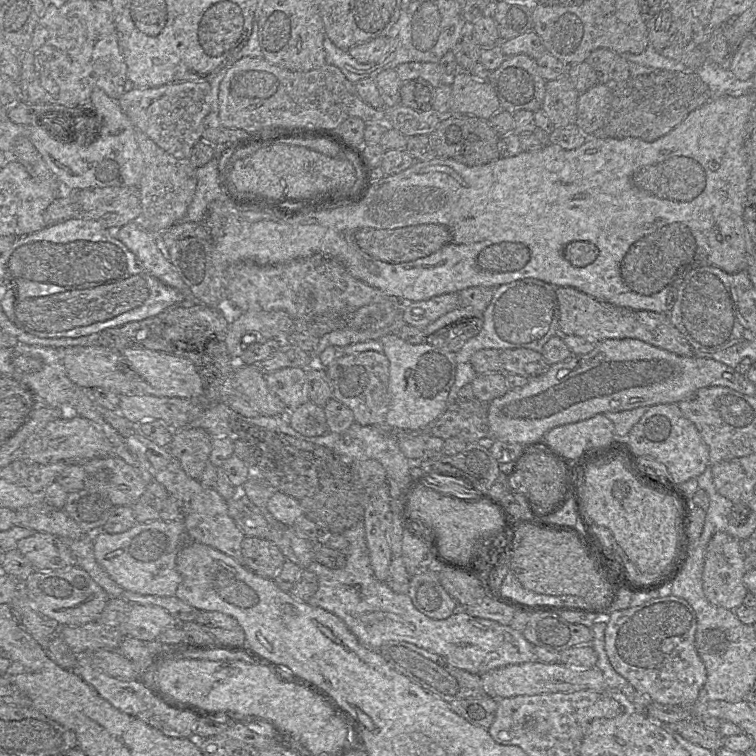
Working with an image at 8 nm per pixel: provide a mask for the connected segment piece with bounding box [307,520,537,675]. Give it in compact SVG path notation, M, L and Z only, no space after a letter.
M363 520L344 531L342 535L349 543L345 567L330 569L313 561L307 570L317 576L318 590L307 603L312 607L322 608L339 617L363 646L378 652L379 648L389 641L404 641L437 654L454 667L474 675L482 675L508 665L537 661L534 646L524 638L522 632L491 620L472 617L466 613L452 614L444 620L431 619L415 608L407 594L395 593L385 582L379 581L375 577L370 563Z

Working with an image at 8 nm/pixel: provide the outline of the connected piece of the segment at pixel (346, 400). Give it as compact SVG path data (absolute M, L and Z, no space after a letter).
M365 351L344 355L325 368L332 397L347 406L362 426L385 425L389 409L389 361L384 353Z

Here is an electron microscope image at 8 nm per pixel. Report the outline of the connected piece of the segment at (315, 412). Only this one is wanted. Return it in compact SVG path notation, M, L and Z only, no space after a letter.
M310 401L287 413L287 421L296 432L304 436L317 437L329 433L324 408Z

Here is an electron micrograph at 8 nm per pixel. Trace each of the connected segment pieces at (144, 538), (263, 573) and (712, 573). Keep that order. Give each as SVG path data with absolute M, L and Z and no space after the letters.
M179 521L136 523L123 533L108 534L101 530L93 535L95 558L117 585L137 594L160 597L175 596L182 582L176 559L188 542L184 524Z
M245 537L242 542L244 566L256 575L274 580L286 558L271 541L257 537Z
M725 532L715 533L707 545L702 572L702 588L706 598L715 606L735 610L742 605L748 593L743 583L747 571L747 558L743 554L742 540Z

